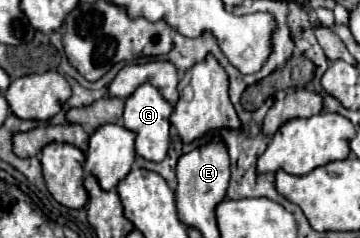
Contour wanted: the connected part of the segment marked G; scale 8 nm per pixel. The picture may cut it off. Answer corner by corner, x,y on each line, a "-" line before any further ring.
141,84
127,100
125,100
125,114
123,126
135,132
135,152
147,160
161,162
169,148
169,116
173,106
159,94
159,90
151,84

